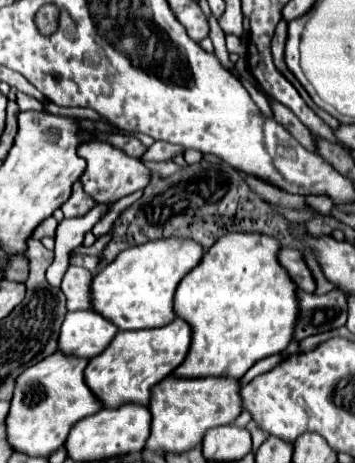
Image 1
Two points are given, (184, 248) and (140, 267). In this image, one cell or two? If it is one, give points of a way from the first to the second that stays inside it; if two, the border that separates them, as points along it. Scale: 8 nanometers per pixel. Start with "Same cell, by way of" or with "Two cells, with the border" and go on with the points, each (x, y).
Same cell, by way of (160, 259), (140, 266)

